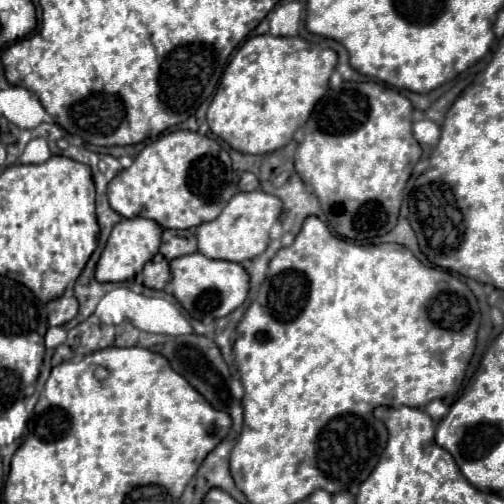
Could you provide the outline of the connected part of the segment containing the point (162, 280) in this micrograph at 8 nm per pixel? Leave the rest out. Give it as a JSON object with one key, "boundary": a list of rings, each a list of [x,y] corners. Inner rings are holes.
{"boundary":[[[157,254],[153,256],[153,260],[149,260],[143,268],[143,284],[147,288],[153,288],[153,290],[163,290],[165,284],[171,280],[171,272],[169,272],[169,262]]]}

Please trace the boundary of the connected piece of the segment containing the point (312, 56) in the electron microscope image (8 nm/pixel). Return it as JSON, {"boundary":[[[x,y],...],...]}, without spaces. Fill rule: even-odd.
{"boundary":[[[263,34],[247,38],[225,68],[221,88],[217,88],[209,104],[207,124],[211,132],[243,154],[269,154],[283,148],[293,140],[295,130],[307,122],[317,100],[321,100],[321,96],[327,92],[329,76],[335,64],[337,54],[333,50],[321,48],[319,44],[309,44],[299,36],[277,38],[271,34]]]}

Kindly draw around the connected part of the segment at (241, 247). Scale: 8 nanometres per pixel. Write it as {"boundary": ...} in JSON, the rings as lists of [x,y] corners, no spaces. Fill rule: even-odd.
{"boundary":[[[253,190],[253,192],[239,192],[235,194],[223,212],[211,220],[205,222],[197,228],[197,248],[203,256],[207,258],[217,258],[217,260],[229,260],[229,262],[243,262],[249,258],[255,258],[265,252],[269,244],[269,232],[271,226],[279,220],[281,214],[281,200],[273,194],[267,194],[263,190]]]}

